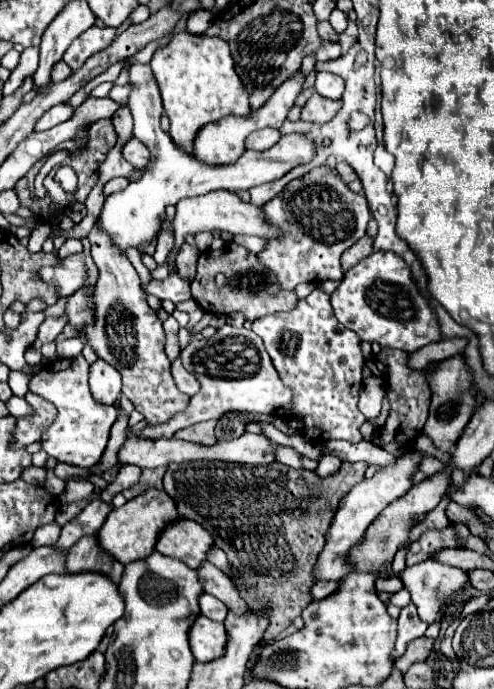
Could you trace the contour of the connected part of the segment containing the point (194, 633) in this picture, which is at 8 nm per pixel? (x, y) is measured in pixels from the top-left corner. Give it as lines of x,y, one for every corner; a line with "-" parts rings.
197,616
189,628
189,646
199,662
209,662
225,652
225,626
209,620
207,616

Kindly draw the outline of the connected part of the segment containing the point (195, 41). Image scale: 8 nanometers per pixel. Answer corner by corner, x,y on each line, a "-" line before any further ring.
181,30
173,34
167,46
157,48
151,58
151,70
161,90
165,114
171,120
169,136
177,146
185,148
185,152
191,152
195,132
203,124
223,116
245,116
251,112
247,90
233,68
229,44
223,38

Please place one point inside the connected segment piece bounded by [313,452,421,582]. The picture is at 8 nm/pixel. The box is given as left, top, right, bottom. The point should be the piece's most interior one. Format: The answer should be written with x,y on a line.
358,509

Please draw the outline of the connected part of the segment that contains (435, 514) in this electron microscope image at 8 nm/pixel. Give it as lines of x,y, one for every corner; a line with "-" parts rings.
443,496
443,500
439,502
439,506
425,514
425,528
429,528
429,526
445,528
445,524
451,524
449,518
447,518
447,514
445,514
445,510
447,510
447,506
449,506
449,500
451,500
449,496

